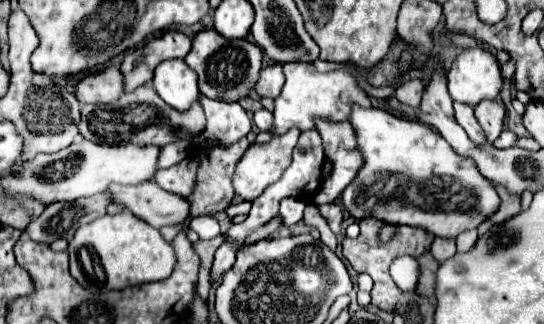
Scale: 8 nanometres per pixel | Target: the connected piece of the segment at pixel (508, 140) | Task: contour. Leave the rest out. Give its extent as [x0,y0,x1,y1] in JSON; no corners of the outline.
[494,129,518,149]

